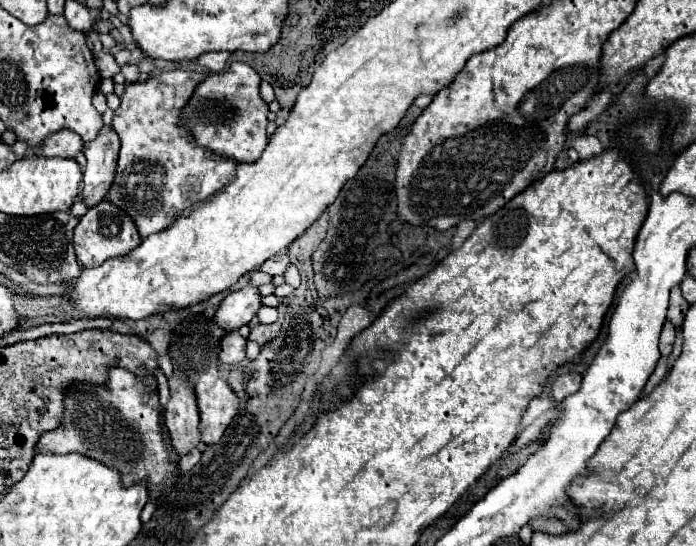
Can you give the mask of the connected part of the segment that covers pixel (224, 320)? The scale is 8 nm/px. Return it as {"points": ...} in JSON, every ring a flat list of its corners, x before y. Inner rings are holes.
{"points":[[250,282,248,286,230,292,218,306,218,312,216,312,218,324,222,324,222,328,226,330,238,330,240,326,244,326,256,316,256,312,262,306,260,298,262,296,258,292,258,286]]}

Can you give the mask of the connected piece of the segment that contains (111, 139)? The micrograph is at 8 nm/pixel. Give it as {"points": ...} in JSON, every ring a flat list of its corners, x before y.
{"points":[[102,128,102,132,86,144,84,156,88,164,84,168,84,188,80,192,80,198,88,208,106,198,116,176,118,150,120,140,112,128]]}

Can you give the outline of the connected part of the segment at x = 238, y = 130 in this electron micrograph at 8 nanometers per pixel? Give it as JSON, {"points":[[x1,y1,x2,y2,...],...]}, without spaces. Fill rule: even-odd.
{"points":[[232,62,228,70,208,74,196,86,192,98,180,112,180,126,188,130,196,146,232,158,238,164,254,164,268,142,268,112,268,102,260,98,260,76,248,64]]}

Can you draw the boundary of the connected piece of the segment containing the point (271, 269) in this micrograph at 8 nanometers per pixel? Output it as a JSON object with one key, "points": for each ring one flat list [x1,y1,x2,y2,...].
{"points":[[284,252,284,254,274,256,274,258,270,258,268,262,264,262,264,264,262,264,262,272,268,272,270,276,278,276,278,274,284,274,290,264,292,264,292,262,290,262,290,256,286,256,286,252]]}

